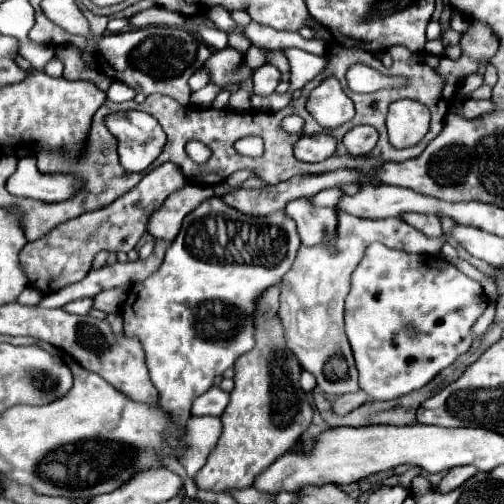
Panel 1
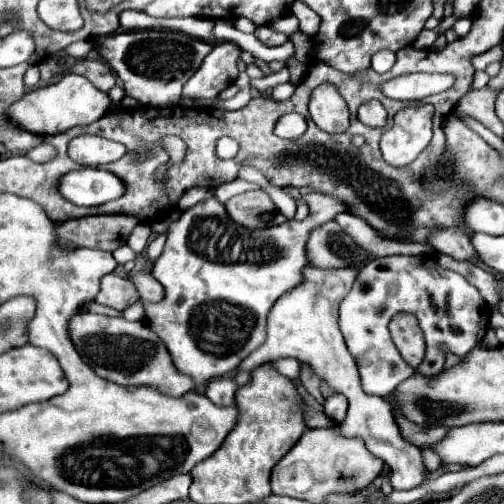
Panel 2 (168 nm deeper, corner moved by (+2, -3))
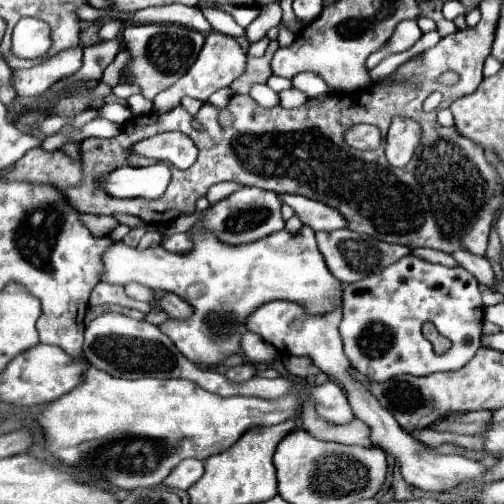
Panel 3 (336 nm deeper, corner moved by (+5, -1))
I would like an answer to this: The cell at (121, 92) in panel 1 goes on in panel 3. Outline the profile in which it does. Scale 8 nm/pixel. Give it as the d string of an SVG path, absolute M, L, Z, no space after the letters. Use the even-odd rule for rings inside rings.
M118 84L112 89L112 93L121 99L127 99L131 95L140 93L140 88L134 84Z

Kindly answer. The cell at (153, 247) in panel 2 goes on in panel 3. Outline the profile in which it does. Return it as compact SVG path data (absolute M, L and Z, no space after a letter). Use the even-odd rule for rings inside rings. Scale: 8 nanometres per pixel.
M169 234L165 236L161 246L169 252L187 252L191 248L191 240L187 238L187 234Z

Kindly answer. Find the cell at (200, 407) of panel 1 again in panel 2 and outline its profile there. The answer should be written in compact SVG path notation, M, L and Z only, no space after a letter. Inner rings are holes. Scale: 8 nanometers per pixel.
M218 378L218 380L212 380L208 384L208 390L206 390L206 396L216 402L218 406L230 406L234 404L234 394L238 390L238 384L234 378Z

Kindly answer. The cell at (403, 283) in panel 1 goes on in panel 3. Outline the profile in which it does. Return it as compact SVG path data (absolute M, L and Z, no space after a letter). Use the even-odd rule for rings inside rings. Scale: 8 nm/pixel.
M413 254L403 256L401 260L389 264L381 272L367 276L359 282L345 286L343 292L343 318L339 324L339 334L343 338L343 350L351 366L373 382L385 382L389 378L411 374L411 376L429 376L435 372L457 370L473 358L481 346L481 328L483 328L483 302L479 292L479 282L465 268L447 268L441 264L431 264ZM425 322L435 324L435 328L451 340L451 348L445 354L435 354L431 342L423 338L421 326Z

